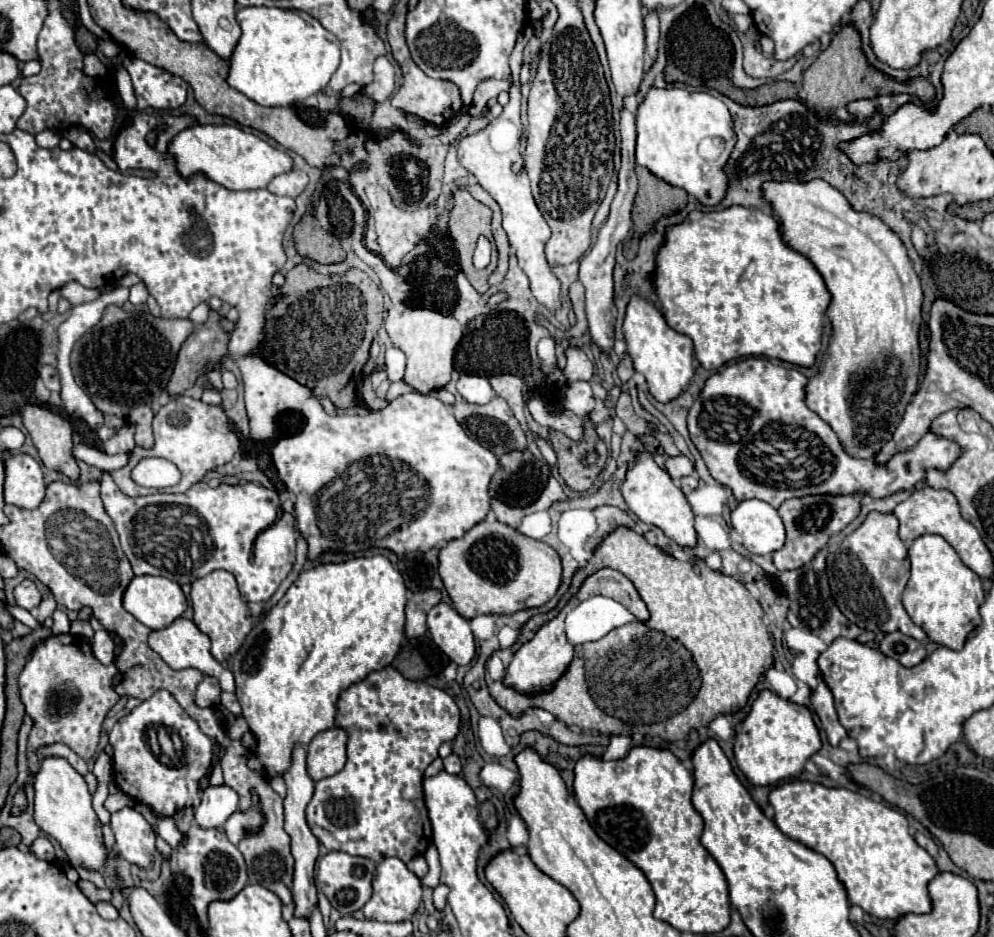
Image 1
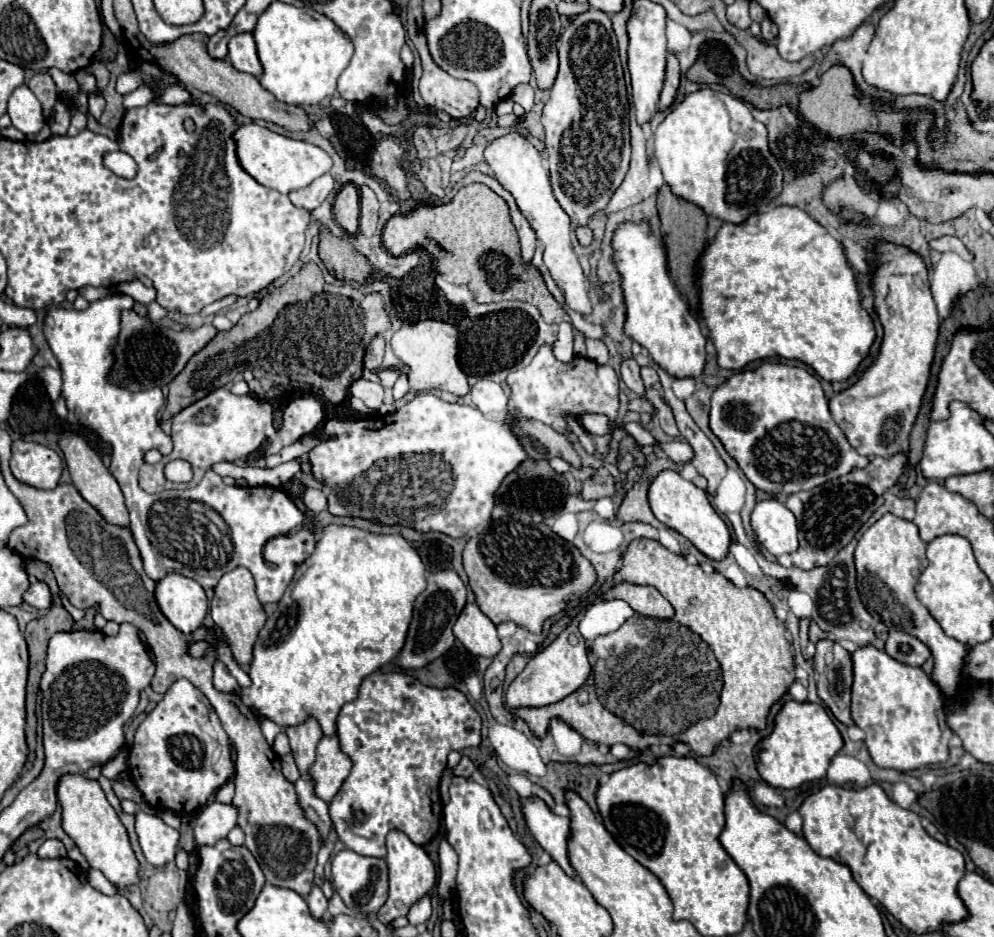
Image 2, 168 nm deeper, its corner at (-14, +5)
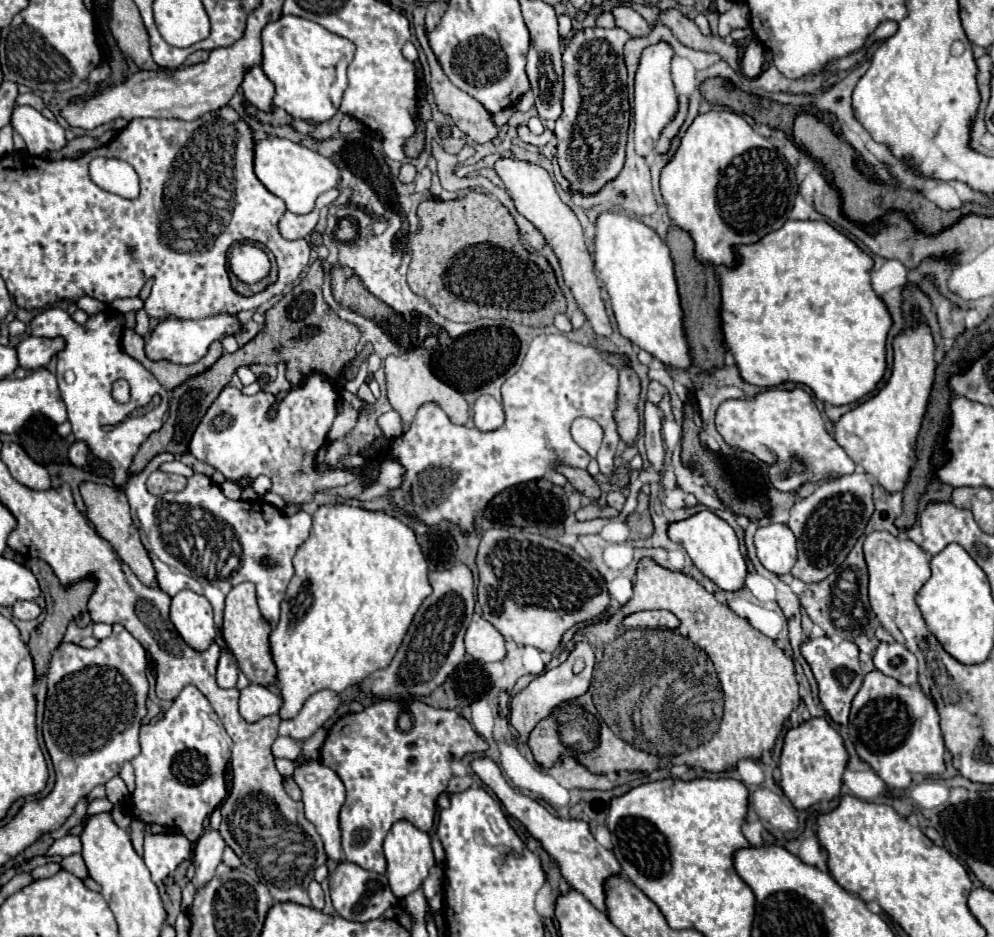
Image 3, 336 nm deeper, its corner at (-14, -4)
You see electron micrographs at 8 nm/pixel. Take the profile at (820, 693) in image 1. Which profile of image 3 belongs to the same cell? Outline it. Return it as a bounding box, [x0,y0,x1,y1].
[800,636,864,726]

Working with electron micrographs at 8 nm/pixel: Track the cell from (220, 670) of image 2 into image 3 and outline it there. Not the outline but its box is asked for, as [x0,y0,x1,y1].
[218,648,238,688]

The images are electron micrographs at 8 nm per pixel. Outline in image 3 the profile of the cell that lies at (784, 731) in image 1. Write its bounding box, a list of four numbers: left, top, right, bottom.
[778,718,848,810]

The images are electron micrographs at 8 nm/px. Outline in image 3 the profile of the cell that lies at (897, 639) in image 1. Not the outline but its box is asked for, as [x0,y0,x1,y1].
[874,644,916,686]

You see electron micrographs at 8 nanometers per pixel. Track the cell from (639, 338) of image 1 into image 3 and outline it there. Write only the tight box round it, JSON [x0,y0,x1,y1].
[594,212,688,370]

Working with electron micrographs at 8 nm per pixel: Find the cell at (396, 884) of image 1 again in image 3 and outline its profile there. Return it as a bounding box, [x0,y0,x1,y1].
[384,820,436,898]

